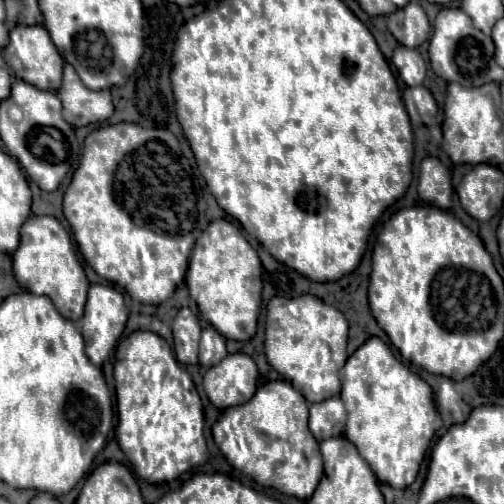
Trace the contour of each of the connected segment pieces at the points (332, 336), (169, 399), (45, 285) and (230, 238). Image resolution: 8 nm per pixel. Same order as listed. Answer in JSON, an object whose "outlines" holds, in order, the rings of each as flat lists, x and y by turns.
{"outlines":[[[316,296,272,298,266,316,266,358,270,366,304,394,308,404,328,400,340,394,340,368,346,364,348,322,334,306,324,304]],[[134,332,120,342,116,352,116,438,140,480,150,484,172,482,208,458,204,440,202,402,185,366,178,364,172,348,154,332]],[[30,216,26,224,20,228,20,246,12,258,14,258,16,280,24,290,32,294,48,296,62,312,62,316,66,316,68,320,76,322,82,318,90,282,84,274,82,264,78,262,78,256,74,252,68,232,56,218]],[[222,218,208,224,204,234,196,240,186,284,202,318,208,320,224,338,246,342,256,334,262,302,262,264,240,228]]]}

